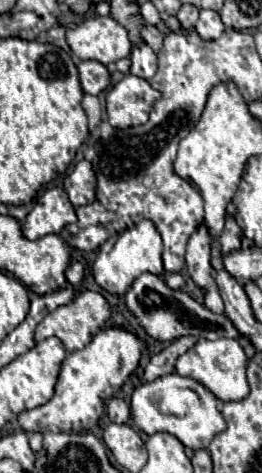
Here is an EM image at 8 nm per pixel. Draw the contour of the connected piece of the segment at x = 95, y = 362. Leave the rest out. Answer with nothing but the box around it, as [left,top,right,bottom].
[18,328,142,432]

